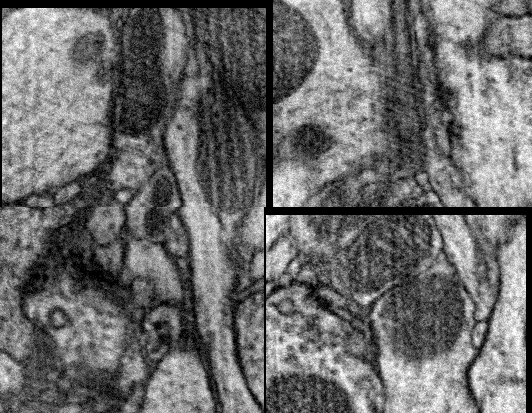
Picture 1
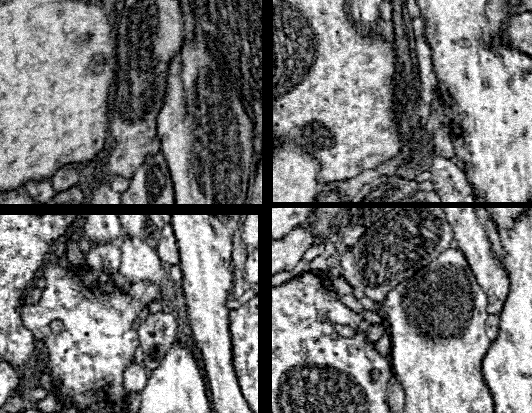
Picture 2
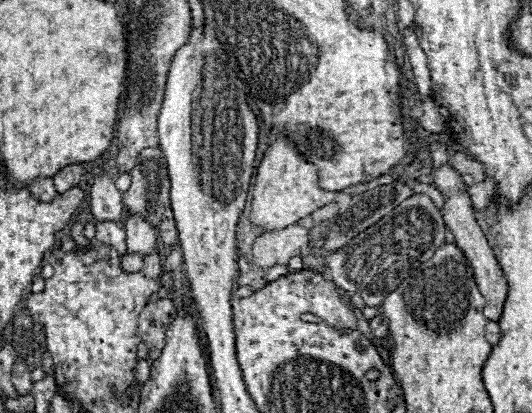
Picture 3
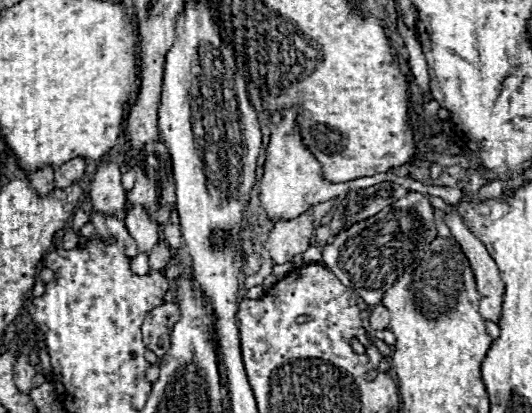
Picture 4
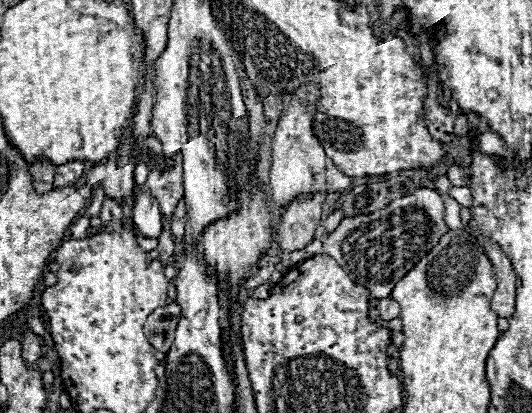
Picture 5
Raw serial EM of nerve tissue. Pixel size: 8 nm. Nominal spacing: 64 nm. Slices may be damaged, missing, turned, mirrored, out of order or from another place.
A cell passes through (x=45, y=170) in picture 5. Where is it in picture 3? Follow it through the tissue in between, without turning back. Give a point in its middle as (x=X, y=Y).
(x=43, y=190)

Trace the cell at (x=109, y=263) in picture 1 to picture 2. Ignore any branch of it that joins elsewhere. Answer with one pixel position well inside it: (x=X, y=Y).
(x=105, y=256)

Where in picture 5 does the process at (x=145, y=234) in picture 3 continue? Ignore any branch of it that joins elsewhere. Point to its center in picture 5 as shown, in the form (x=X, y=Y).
(x=146, y=217)

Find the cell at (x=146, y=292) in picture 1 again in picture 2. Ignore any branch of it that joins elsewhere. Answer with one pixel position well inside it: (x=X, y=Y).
(x=146, y=292)

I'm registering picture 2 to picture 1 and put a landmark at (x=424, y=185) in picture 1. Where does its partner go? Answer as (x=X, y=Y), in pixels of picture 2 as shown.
(x=424, y=185)

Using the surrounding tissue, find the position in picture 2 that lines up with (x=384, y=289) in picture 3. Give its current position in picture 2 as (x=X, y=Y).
(x=388, y=285)

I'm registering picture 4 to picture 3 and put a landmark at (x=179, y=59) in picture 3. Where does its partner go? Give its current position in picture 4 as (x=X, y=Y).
(x=176, y=57)

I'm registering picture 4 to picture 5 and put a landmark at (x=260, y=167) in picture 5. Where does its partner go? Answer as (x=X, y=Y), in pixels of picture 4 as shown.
(x=255, y=172)

